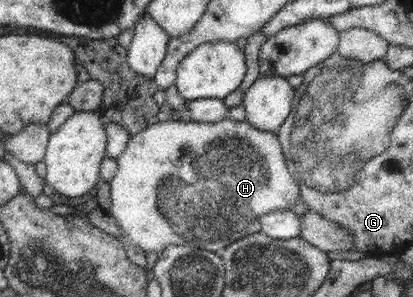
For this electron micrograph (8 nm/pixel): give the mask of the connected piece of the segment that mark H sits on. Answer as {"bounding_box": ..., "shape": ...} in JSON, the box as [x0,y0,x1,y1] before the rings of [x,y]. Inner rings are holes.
{"bounding_box":[107,117,300,255],"shape":[[[182,117],[173,120],[149,125],[139,133],[132,134],[127,149],[116,159],[118,163],[117,173],[109,182],[112,199],[112,206],[107,213],[113,216],[125,235],[121,235],[121,241],[140,247],[145,253],[155,251],[160,254],[169,245],[193,245],[198,249],[205,249],[221,255],[222,252],[235,241],[246,237],[249,234],[260,231],[260,217],[269,211],[293,208],[300,201],[300,187],[296,178],[289,173],[288,163],[285,161],[284,151],[279,138],[274,132],[257,129],[246,120],[232,121],[230,118],[223,118],[217,123],[203,123],[186,120]]]}

